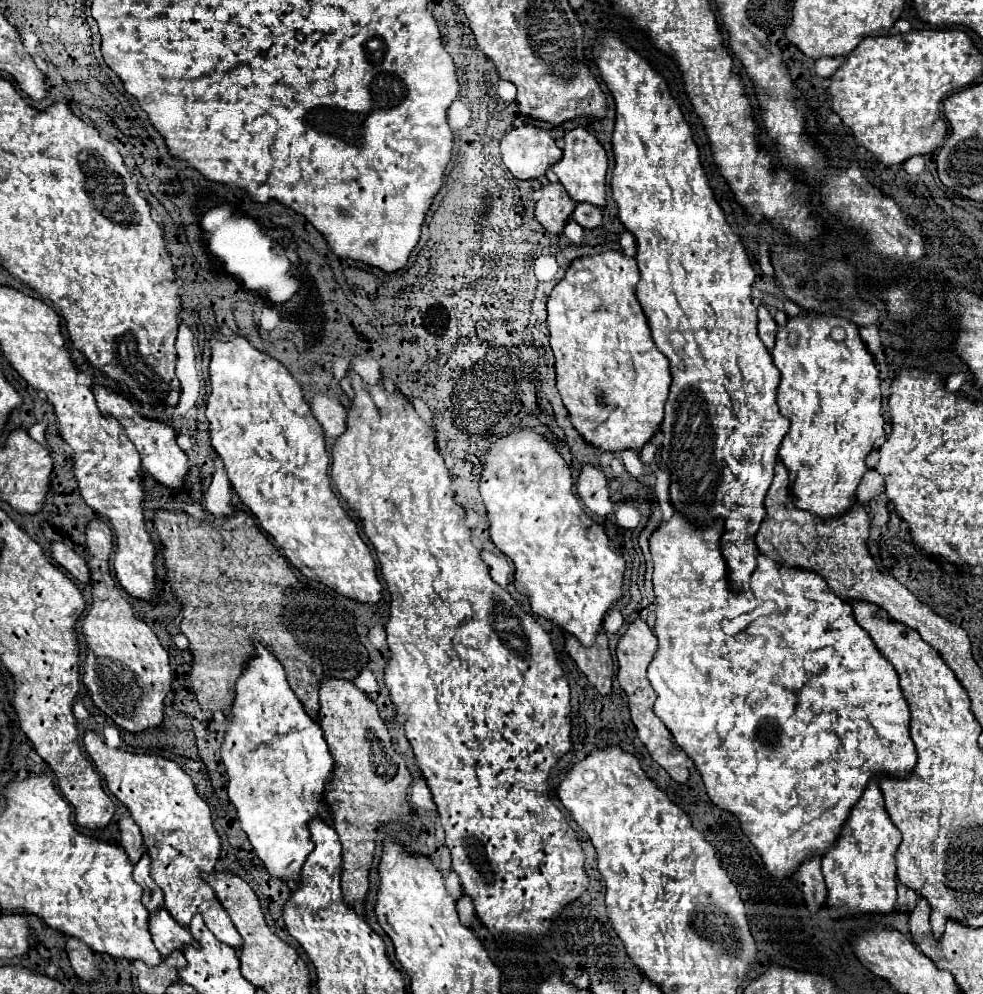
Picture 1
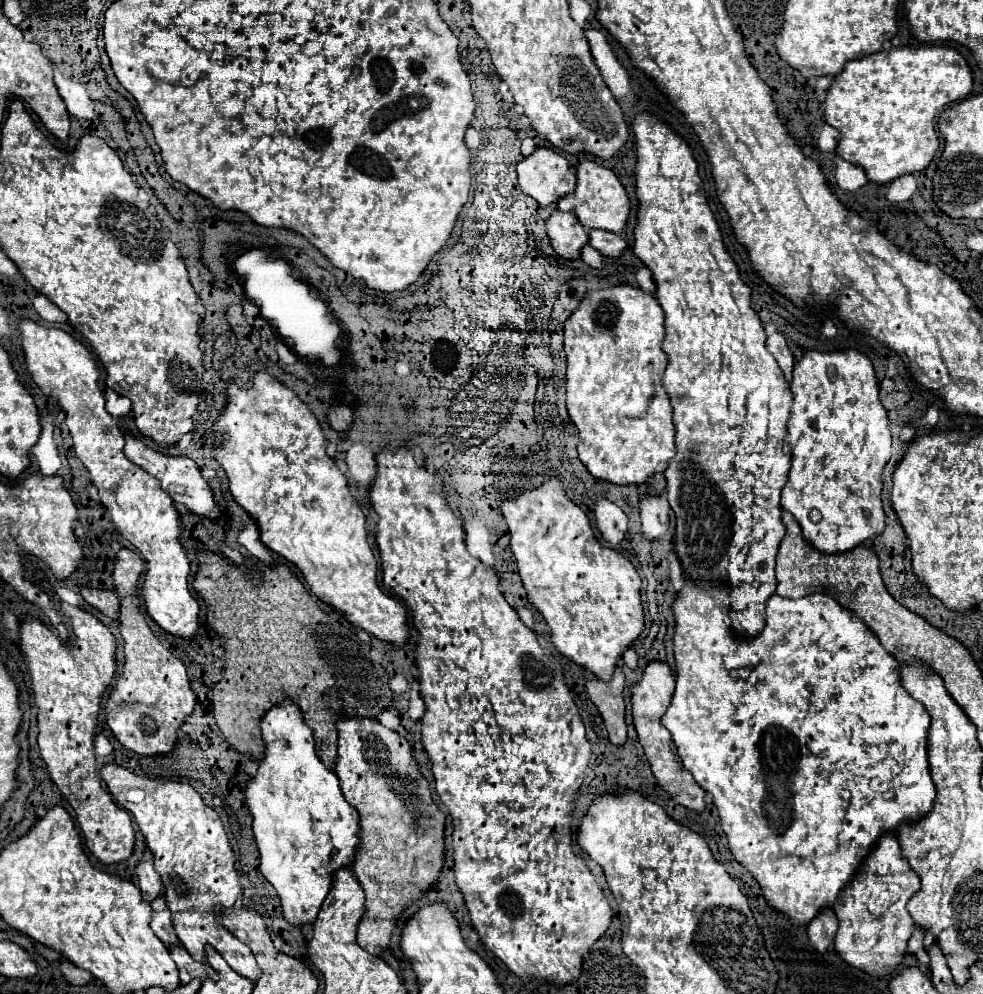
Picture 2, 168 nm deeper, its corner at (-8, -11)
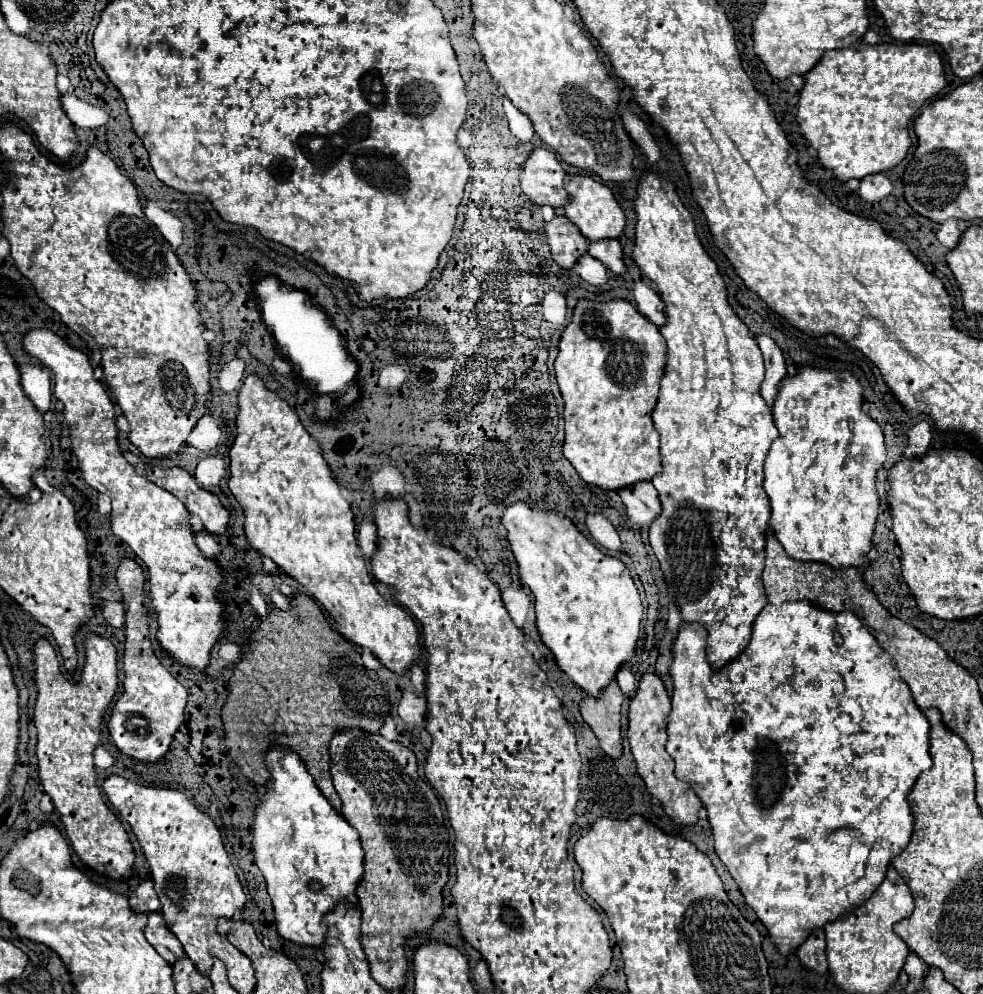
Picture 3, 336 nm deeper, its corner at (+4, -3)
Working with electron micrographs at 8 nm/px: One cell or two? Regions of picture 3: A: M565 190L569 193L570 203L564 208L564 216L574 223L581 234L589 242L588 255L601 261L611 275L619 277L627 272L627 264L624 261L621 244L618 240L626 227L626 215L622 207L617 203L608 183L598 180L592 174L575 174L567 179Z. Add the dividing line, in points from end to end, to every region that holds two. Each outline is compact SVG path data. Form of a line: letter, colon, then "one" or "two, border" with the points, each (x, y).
A: two, border (617, 239), (604, 238), (601, 241), (590, 242)

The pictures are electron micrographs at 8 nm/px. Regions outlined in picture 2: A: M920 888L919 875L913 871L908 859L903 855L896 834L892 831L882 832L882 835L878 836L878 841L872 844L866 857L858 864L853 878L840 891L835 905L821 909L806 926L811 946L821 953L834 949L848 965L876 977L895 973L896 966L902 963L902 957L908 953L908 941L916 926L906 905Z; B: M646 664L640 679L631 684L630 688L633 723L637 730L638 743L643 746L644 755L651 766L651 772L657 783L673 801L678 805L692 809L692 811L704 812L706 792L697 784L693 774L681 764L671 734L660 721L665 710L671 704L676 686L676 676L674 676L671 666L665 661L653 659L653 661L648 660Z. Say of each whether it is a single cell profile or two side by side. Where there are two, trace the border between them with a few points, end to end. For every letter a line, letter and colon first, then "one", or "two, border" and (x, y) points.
A: two, border (832, 907), (838, 922), (833, 939), (833, 948)
B: one

